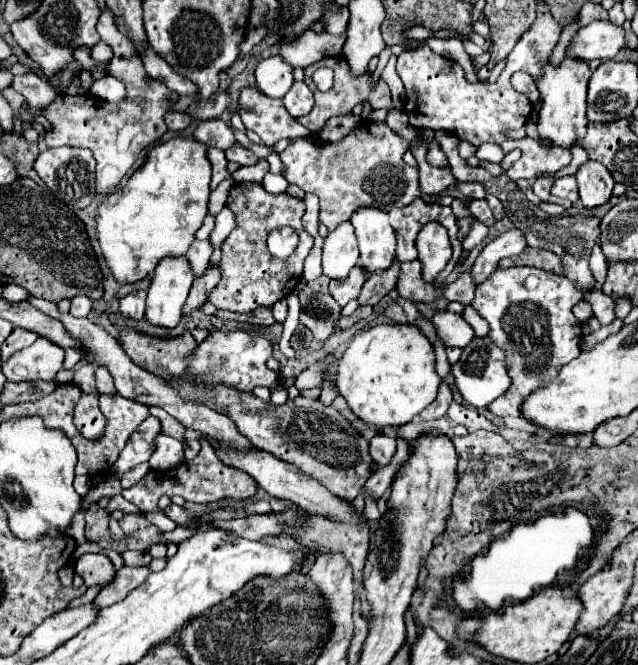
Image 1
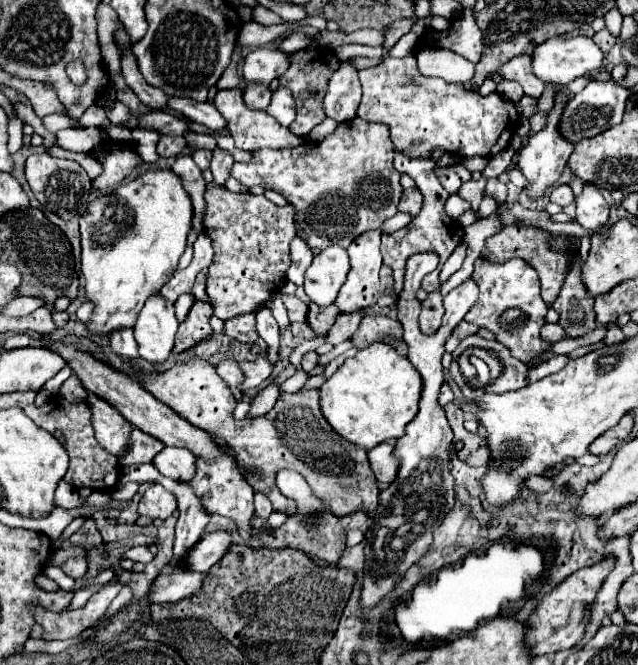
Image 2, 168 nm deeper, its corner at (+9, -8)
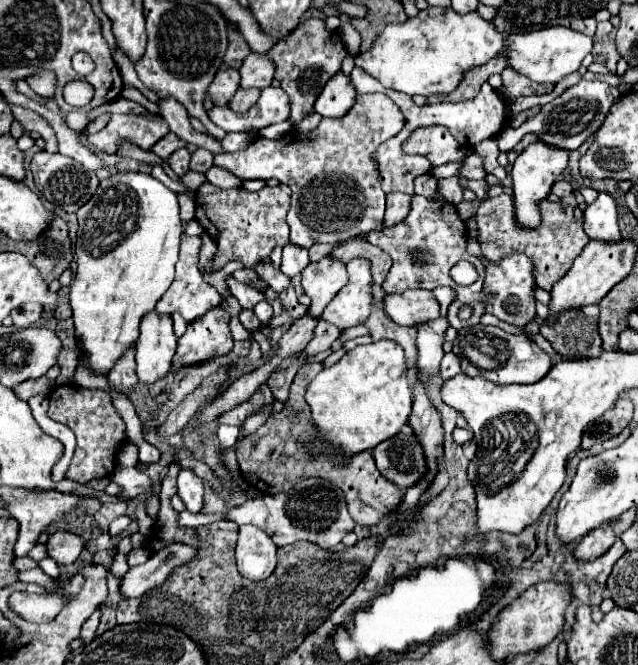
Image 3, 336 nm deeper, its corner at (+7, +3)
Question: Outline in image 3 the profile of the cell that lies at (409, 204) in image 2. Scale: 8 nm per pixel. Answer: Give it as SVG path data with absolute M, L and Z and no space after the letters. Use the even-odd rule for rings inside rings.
M394 192L386 196L386 210L384 210L384 226L394 226L400 220L404 220L404 216L408 214L408 206L410 206L410 196L402 194L402 192Z

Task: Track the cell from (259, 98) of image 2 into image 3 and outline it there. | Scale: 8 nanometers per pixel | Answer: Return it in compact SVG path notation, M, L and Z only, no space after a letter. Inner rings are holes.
M238 88L238 92L234 94L234 98L228 102L228 108L232 108L234 112L248 112L250 106L258 100L260 90L242 90Z

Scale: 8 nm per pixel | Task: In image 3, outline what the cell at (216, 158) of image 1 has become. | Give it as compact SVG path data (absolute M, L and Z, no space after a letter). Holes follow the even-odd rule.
M186 148L176 150L176 152L168 158L170 168L172 168L178 176L184 176L184 174L188 172L188 162L190 162L190 152L188 152Z

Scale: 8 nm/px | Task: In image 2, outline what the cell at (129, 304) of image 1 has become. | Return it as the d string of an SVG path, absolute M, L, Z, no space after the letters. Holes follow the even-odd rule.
M132 329L126 331L112 331L110 333L110 347L120 357L138 357L138 345L132 335Z

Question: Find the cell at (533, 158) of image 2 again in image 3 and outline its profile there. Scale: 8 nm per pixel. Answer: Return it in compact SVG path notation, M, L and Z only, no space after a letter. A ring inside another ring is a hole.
M532 142L516 158L510 176L514 180L514 208L516 208L516 224L520 228L536 228L540 224L542 216L540 216L538 206L550 194L552 184L564 172L566 164L568 164L568 152L566 150L558 150L558 148L546 146L542 142Z

